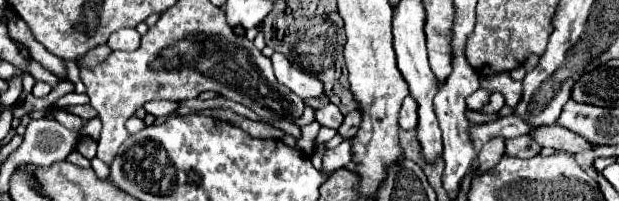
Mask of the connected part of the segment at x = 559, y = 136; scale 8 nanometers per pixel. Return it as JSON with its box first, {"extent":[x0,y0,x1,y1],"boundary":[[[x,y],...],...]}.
{"extent":[527,124,591,154],"boundary":[[[557,124],[539,126],[539,128],[531,130],[527,136],[531,136],[531,140],[535,140],[539,146],[551,146],[559,152],[569,152],[569,154],[585,152],[591,148],[591,144],[585,142],[585,138],[581,138],[579,134],[573,134],[571,130],[565,130]]]}

